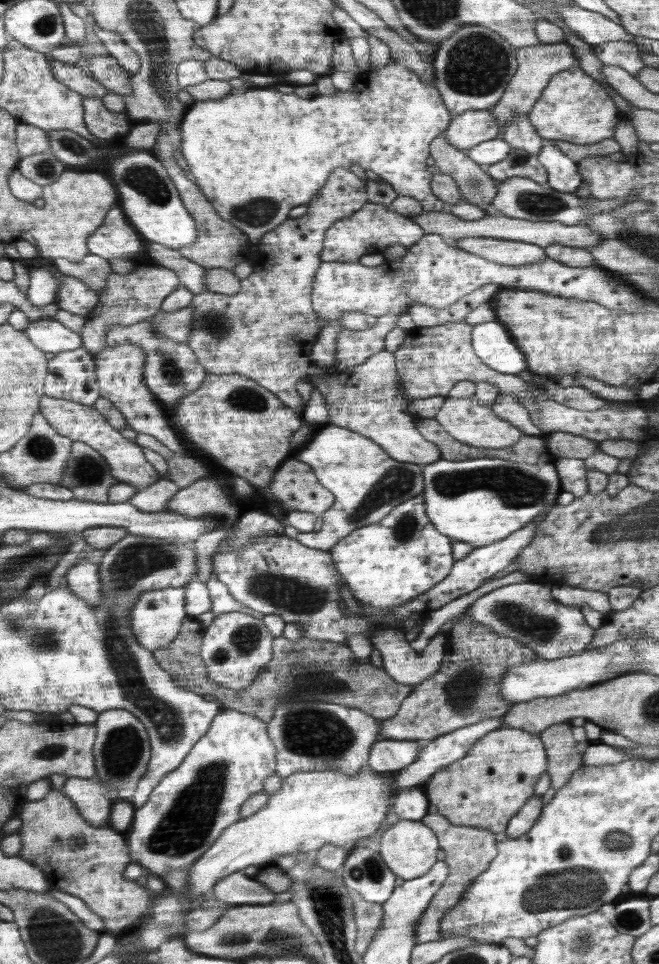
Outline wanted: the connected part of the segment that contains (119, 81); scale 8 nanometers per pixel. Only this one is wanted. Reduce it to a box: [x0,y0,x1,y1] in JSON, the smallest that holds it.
[86,54,132,96]

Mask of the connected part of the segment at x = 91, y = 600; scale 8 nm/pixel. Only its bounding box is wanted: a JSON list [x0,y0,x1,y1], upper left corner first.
[65,560,100,605]

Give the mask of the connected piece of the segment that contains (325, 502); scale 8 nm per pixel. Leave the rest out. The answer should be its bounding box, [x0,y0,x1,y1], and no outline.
[266,455,335,516]

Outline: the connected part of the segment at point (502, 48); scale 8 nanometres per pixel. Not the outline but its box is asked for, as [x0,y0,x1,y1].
[434,26,518,118]

